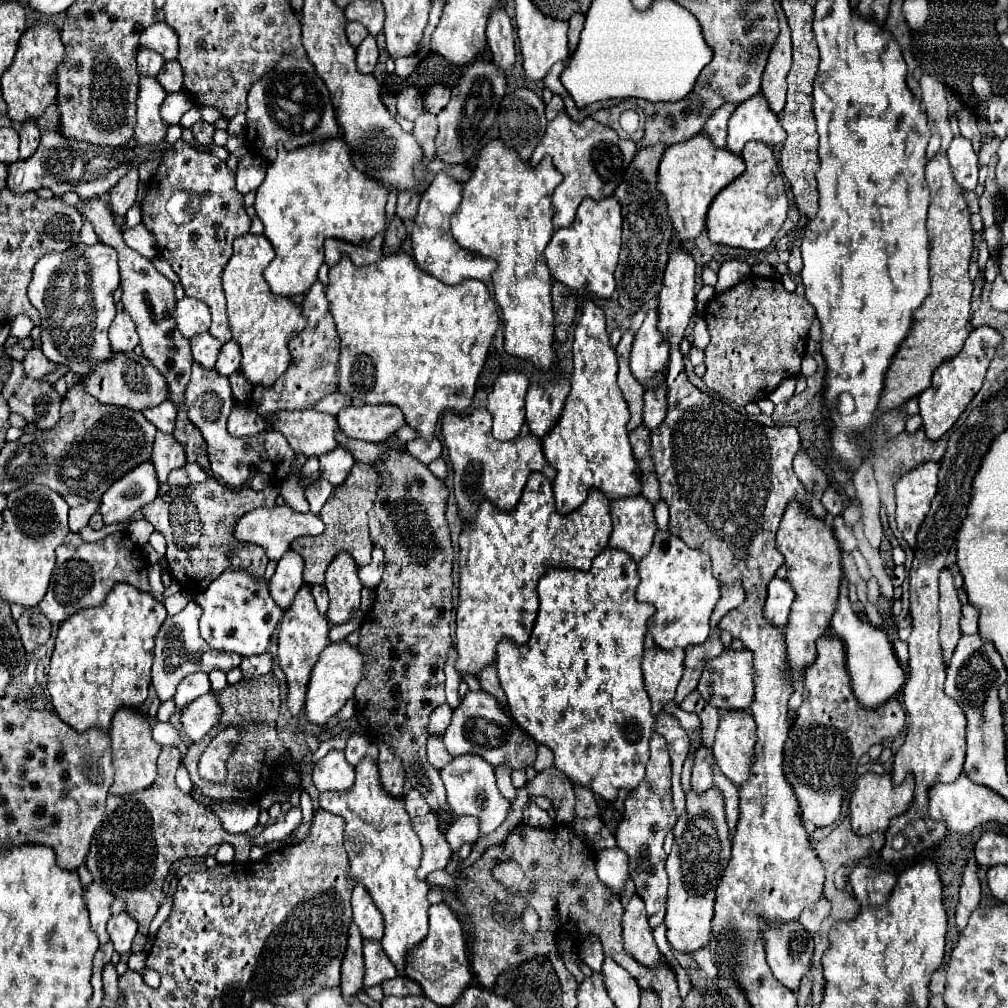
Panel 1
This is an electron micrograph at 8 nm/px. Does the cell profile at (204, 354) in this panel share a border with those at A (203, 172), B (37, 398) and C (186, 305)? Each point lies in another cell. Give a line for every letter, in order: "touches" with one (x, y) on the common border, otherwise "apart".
A: touches (215, 337)
B: apart
C: touches (199, 334)

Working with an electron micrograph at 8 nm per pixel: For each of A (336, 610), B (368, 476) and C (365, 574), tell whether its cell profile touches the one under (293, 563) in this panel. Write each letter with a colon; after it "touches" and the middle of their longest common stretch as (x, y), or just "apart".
A: apart
B: touches (303, 563)
C: apart

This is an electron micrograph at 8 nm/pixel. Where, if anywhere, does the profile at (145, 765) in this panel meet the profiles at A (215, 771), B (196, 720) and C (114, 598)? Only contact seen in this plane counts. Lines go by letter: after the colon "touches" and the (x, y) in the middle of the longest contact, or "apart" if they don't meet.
A: apart
B: apart
C: touches (116, 711)

